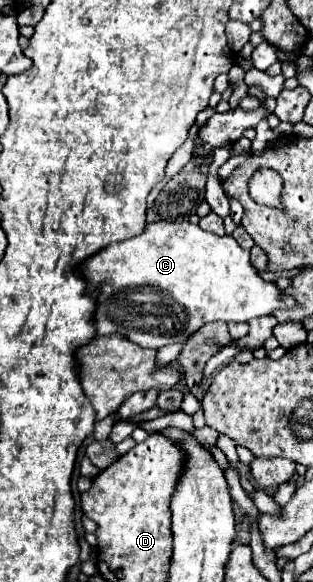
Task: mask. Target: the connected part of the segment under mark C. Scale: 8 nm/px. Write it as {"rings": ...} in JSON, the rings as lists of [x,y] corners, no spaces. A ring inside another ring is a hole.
{"rings":[[[157,221],[157,223],[147,223],[141,235],[135,235],[131,239],[125,239],[121,243],[111,243],[109,247],[101,249],[101,253],[91,255],[89,259],[85,259],[85,263],[81,267],[77,267],[77,275],[85,277],[85,281],[89,283],[89,293],[93,293],[95,289],[101,289],[97,295],[97,311],[93,317],[93,325],[97,327],[99,335],[125,335],[125,339],[129,339],[131,343],[137,343],[141,347],[149,347],[149,349],[161,349],[163,345],[169,343],[183,343],[189,335],[193,335],[197,329],[201,329],[205,323],[209,321],[233,321],[233,323],[243,323],[255,317],[263,317],[263,315],[271,315],[277,309],[287,309],[295,305],[293,297],[281,297],[281,289],[275,283],[265,283],[259,273],[253,269],[251,259],[249,259],[249,251],[241,249],[239,243],[231,237],[231,235],[213,235],[203,231],[199,225],[191,225],[189,221],[177,223],[177,221]]]}

